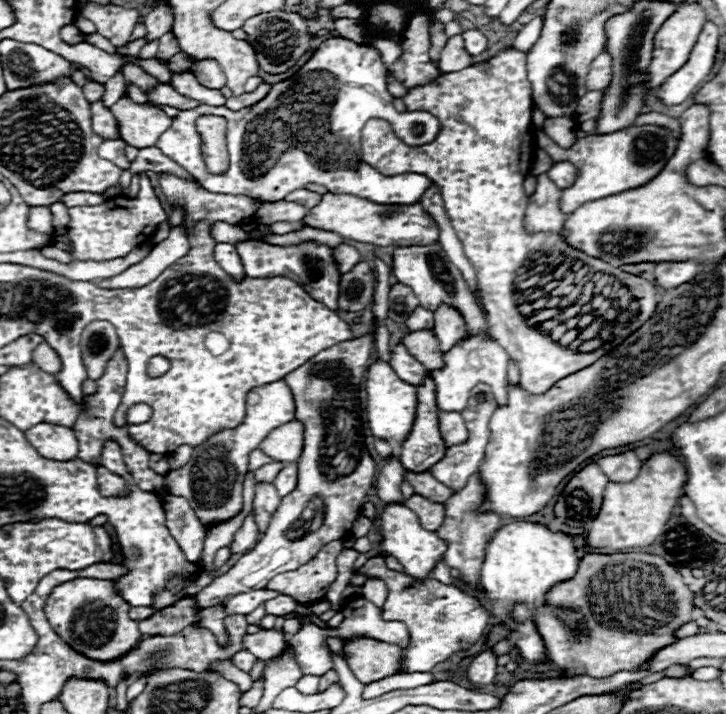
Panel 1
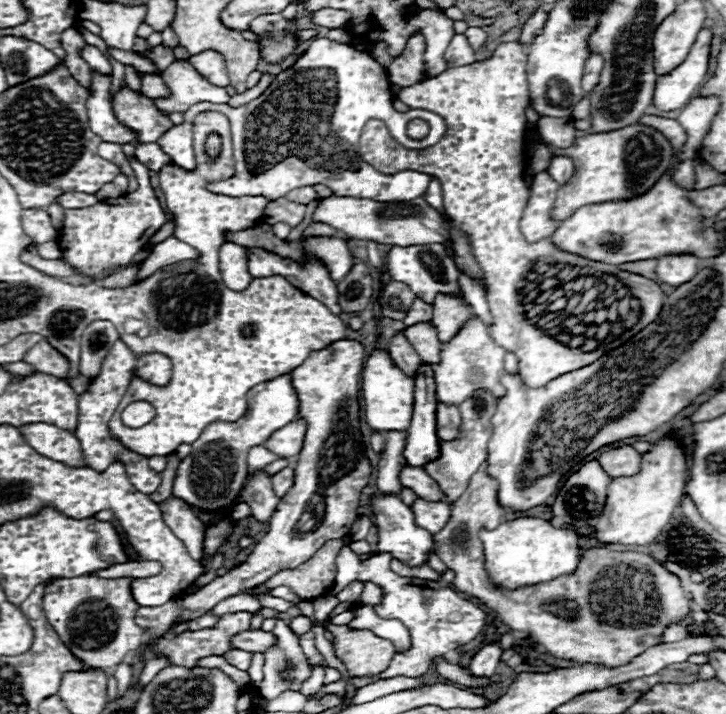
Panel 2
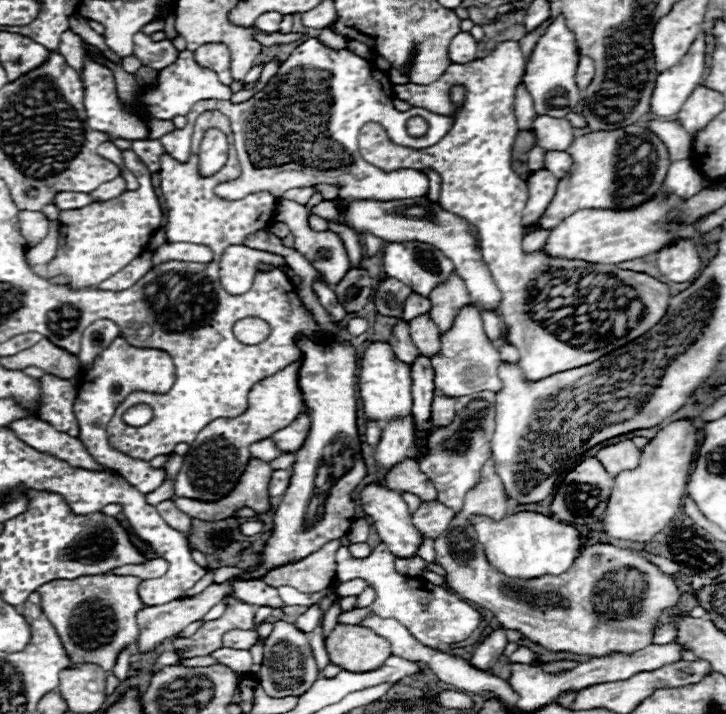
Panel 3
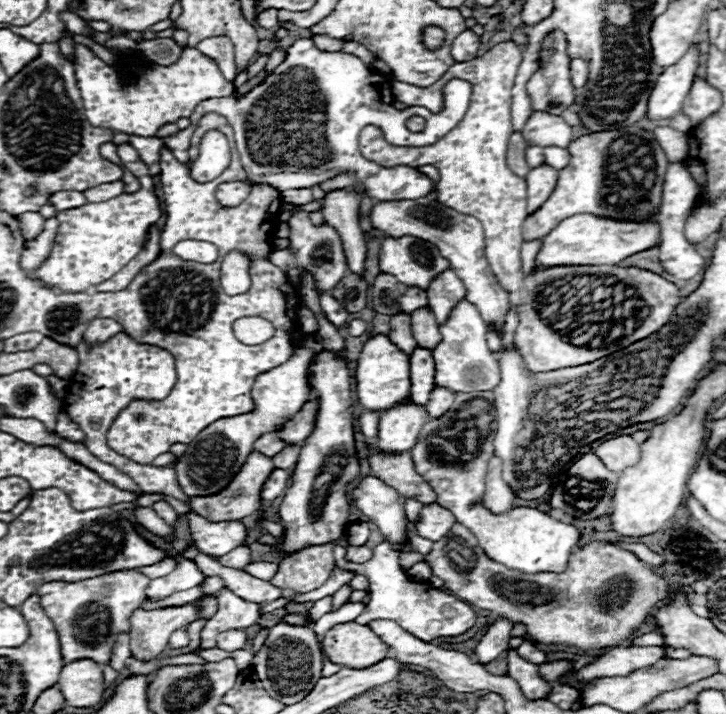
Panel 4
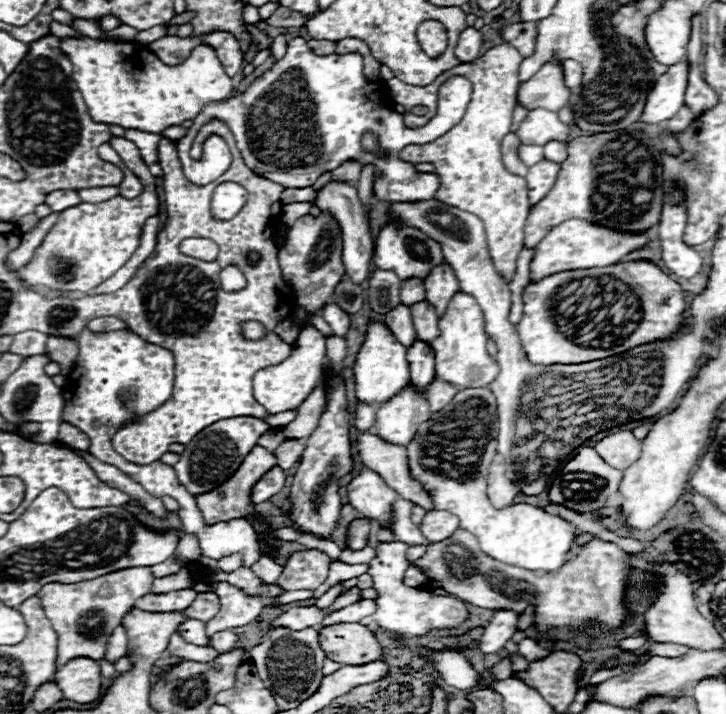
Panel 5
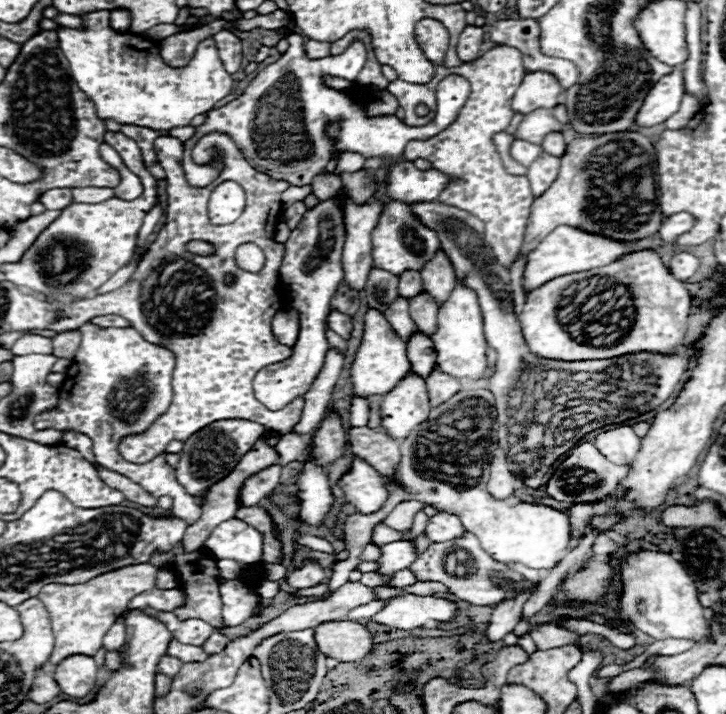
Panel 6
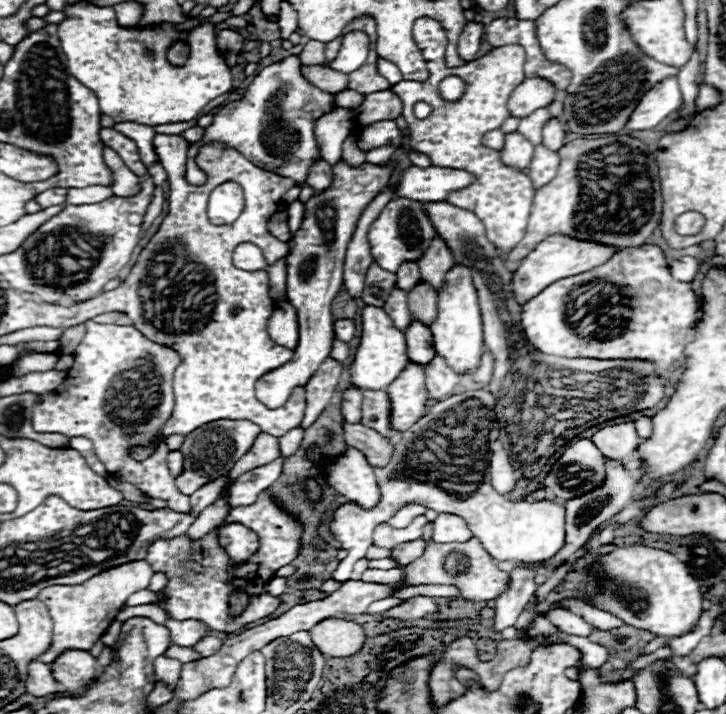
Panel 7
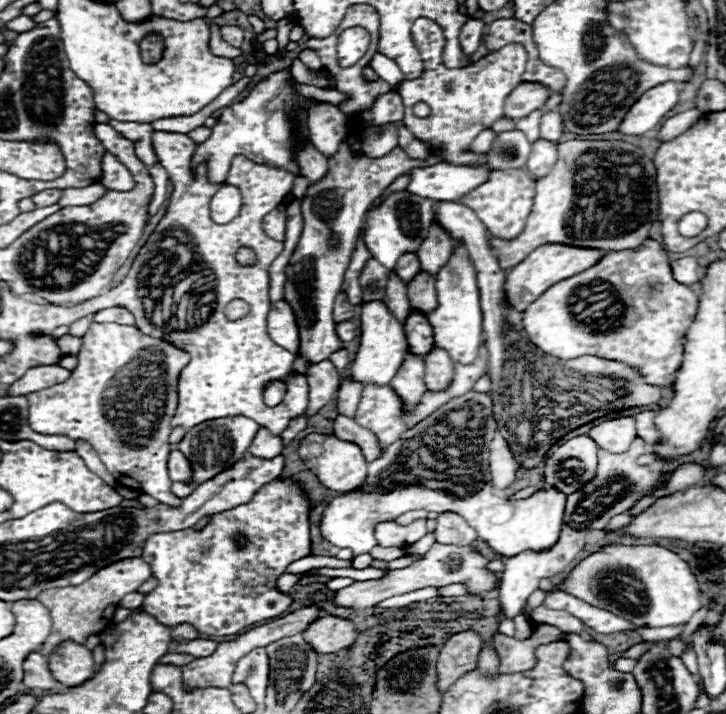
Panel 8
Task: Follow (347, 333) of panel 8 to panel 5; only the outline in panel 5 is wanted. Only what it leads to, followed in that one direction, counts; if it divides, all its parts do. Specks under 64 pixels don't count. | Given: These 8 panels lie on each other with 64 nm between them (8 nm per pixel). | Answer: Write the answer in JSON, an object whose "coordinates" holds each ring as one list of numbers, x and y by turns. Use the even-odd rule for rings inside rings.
{"coordinates":[[332,302,326,304,320,314,330,324,330,328,332,328,334,334,344,336,348,332,348,328,350,328,350,314,346,314,344,310,338,310,338,306,334,306]]}

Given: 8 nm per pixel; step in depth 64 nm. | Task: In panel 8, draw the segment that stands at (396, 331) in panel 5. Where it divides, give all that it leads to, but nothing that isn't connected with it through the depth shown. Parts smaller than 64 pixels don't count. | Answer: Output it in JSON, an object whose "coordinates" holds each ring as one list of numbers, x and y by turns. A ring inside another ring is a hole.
{"coordinates":[[392,270,392,276,388,280,386,286,386,300,384,300,386,308,394,314,394,318,404,324,406,318,410,316,410,302,408,302,408,288,406,284,396,276,396,272]]}

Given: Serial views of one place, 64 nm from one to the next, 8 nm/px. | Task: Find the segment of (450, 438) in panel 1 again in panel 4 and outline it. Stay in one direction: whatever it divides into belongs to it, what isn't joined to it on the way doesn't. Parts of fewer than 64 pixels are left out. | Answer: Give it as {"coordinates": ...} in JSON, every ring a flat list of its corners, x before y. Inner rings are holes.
{"coordinates":[[436,386,430,392,430,402,428,402,428,414,430,414,430,418,444,416,452,408,452,402,454,402,454,392]]}

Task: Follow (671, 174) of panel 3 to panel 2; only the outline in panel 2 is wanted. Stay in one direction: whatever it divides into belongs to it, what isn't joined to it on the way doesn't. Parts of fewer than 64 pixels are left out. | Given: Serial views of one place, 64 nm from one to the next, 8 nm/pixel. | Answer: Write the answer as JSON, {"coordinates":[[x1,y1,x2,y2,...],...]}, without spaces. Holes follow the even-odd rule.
{"coordinates":[[682,162,682,164,674,170,674,180,676,180,680,186,692,190,692,188,694,188,694,168,692,168,692,162]]}

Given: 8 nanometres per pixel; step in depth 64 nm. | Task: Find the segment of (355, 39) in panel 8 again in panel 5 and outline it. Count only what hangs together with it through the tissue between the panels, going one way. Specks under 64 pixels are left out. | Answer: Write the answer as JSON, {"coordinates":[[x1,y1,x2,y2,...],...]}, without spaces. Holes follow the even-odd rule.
{"coordinates":[[298,36,288,42,286,56,266,74,256,78,244,94,216,102,214,106,206,106,206,110,194,118,186,138,180,138,176,146,180,146,180,152,190,152,192,140,200,126,212,118,218,118,230,126,246,166,258,176,284,188,312,186,322,174,336,170,348,160,356,160,362,166,374,166,372,190,378,200,430,200,440,184,438,174,418,172,412,164,396,158,398,150,410,144,432,142,453,128,463,118,470,94,472,84,466,78,448,78,440,88,438,114,426,126,410,129,404,126,404,114,392,110,386,82,370,82,364,76,364,62,360,54,318,56,310,50,308,40],[366,130,378,134,380,144,392,154,388,160,376,158,362,150,360,138]]}

